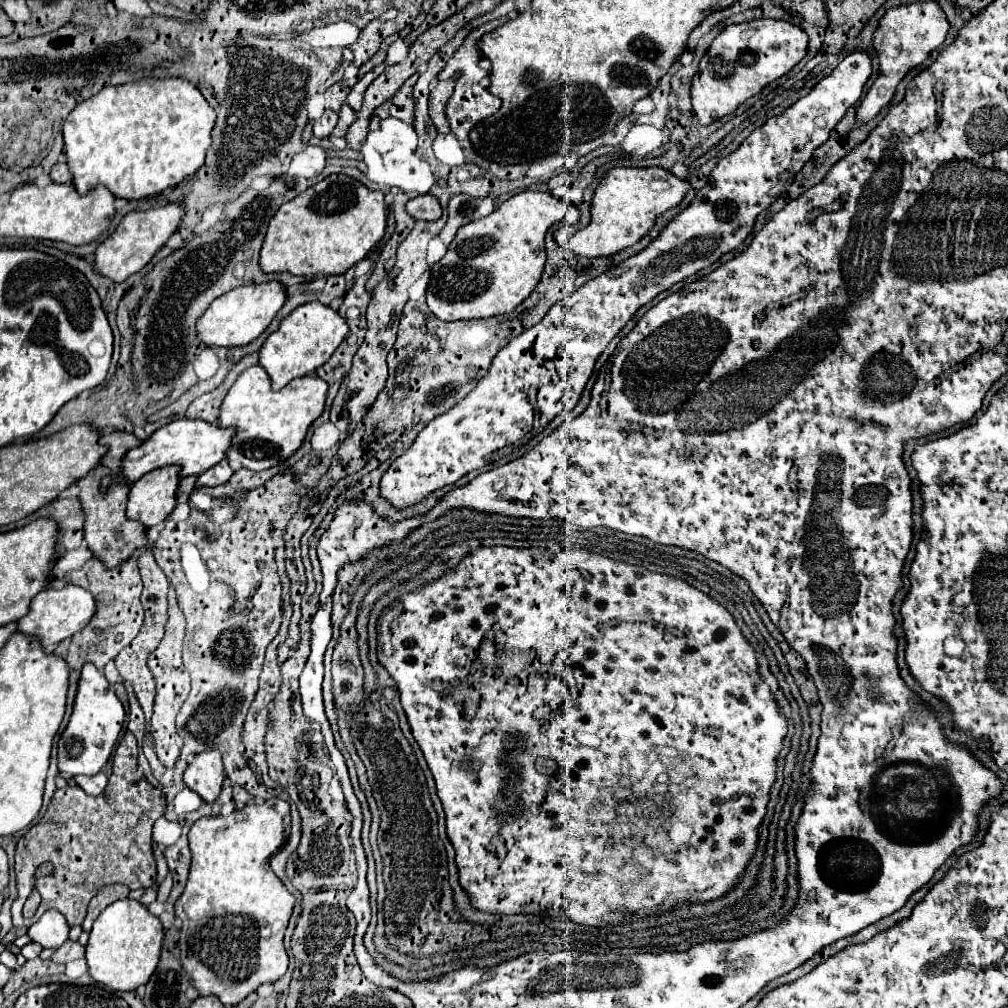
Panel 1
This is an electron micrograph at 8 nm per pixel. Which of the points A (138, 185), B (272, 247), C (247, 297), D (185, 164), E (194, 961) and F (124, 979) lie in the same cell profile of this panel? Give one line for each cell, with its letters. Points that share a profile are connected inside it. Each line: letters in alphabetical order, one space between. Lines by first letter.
A D
B
C
E
F

